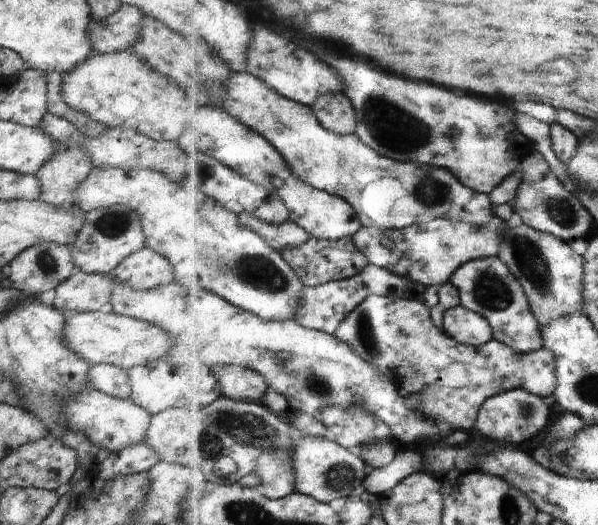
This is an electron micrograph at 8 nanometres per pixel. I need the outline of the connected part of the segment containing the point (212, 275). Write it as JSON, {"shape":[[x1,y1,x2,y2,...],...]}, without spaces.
{"shape":[[94,167,75,191,75,205,83,213,113,205,125,205,139,213,146,248,169,261,174,267,174,282,181,283,183,288,207,289,267,321,293,321,302,312,301,297,307,286,299,273,283,259,281,252,267,244,265,237,243,225,239,214,219,205,201,189,187,189,181,181,169,179,149,169]]}

